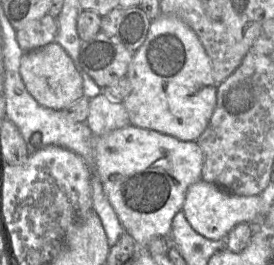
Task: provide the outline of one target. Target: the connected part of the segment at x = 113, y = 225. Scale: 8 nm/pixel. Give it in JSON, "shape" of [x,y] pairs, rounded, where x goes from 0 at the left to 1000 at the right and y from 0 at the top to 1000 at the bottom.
{"shape":[[[336,657],[336,792],[372,834],[394,921],[409,932],[453,875],[453,860],[376,717],[365,675]]]}

